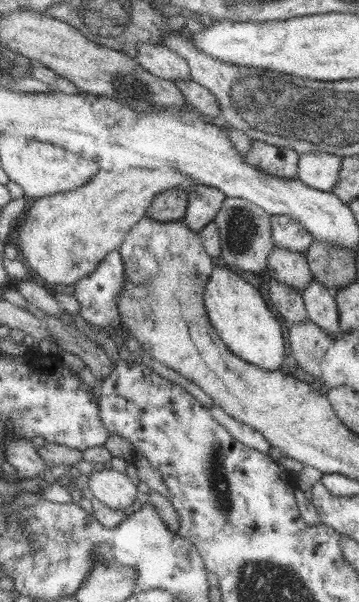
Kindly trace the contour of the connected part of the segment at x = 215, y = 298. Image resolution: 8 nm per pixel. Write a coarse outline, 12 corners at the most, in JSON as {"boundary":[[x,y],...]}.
{"boundary":[[215,266],[211,324],[236,357],[285,359],[281,323],[251,283]]}

